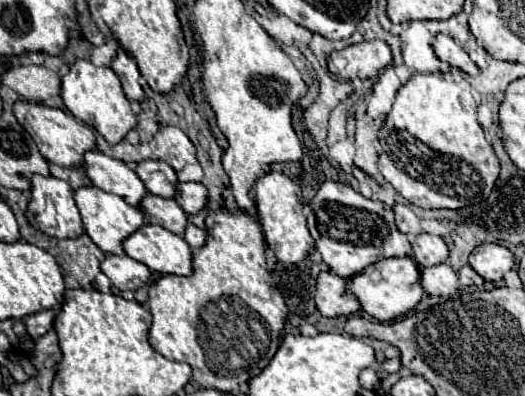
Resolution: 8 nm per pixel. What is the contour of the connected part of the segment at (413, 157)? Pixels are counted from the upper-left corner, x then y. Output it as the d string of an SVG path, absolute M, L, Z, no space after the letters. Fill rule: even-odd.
M436 72L414 74L398 90L396 102L380 128L380 160L378 170L408 202L420 208L450 208L458 210L468 204L476 204L488 198L494 182L500 174L498 158L484 138L484 130L476 118L476 102L472 86L464 80L462 72Z

